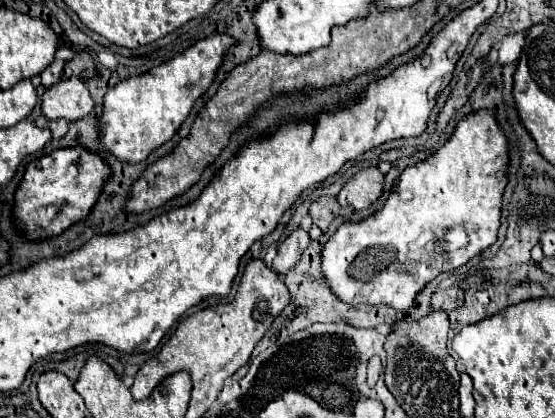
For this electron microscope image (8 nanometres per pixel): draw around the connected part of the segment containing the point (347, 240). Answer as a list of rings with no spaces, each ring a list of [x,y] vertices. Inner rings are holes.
[[[481,109],[481,111],[475,111],[475,113],[467,115],[465,119],[461,119],[461,121],[457,123],[453,135],[449,137],[449,141],[447,141],[437,153],[433,153],[431,157],[427,157],[427,159],[423,159],[423,161],[419,161],[419,163],[413,163],[413,165],[405,167],[405,171],[403,171],[403,173],[399,175],[399,179],[395,181],[393,193],[389,195],[389,199],[387,199],[387,203],[383,205],[383,209],[375,211],[373,215],[369,215],[367,219],[361,219],[361,221],[357,221],[357,223],[343,223],[343,225],[329,237],[329,241],[323,245],[323,251],[321,251],[321,273],[323,273],[323,279],[325,279],[327,287],[337,295],[337,299],[341,299],[341,301],[347,303],[347,305],[361,305],[361,303],[365,303],[365,305],[381,305],[381,303],[383,303],[383,305],[389,305],[389,307],[393,307],[393,309],[407,311],[407,309],[413,305],[415,295],[417,295],[429,281],[433,281],[439,273],[457,269],[459,265],[465,265],[473,255],[481,253],[483,249],[487,249],[487,247],[497,239],[499,217],[501,217],[501,195],[503,195],[503,189],[505,189],[505,185],[507,185],[507,163],[509,163],[509,157],[507,157],[507,139],[505,139],[505,135],[501,133],[499,125],[495,123],[495,115],[493,115],[491,111]],[[453,225],[463,225],[463,227],[465,227],[467,235],[469,235],[467,247],[463,247],[463,249],[449,249],[449,245],[447,245],[447,241],[445,241],[445,233],[447,233],[447,229],[453,227]]]

